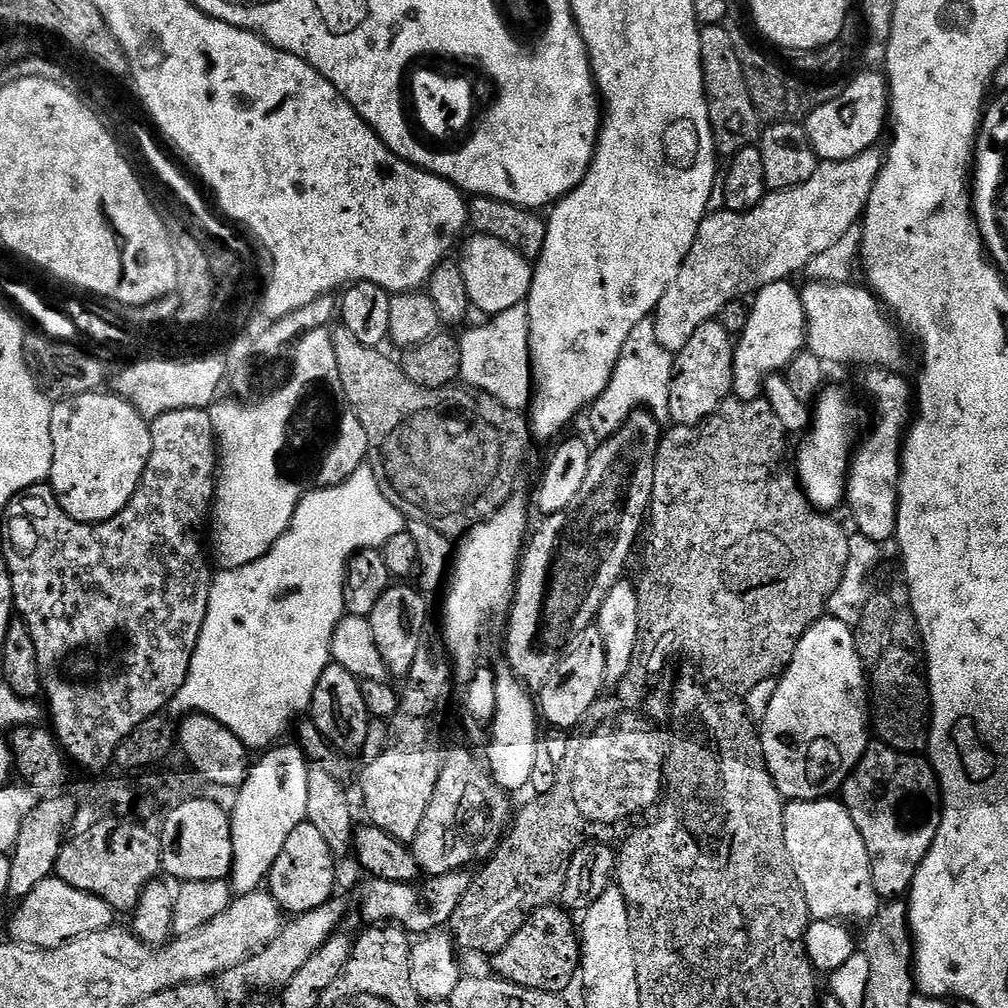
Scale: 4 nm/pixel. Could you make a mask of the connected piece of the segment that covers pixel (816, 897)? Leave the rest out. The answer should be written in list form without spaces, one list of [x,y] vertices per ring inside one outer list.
[[[836,798],[794,800],[785,803],[784,829],[786,830],[786,850],[790,850],[790,862],[794,862],[798,882],[802,882],[802,890],[806,894],[808,903],[808,915],[811,919],[837,922],[875,920],[882,907],[882,897],[878,895],[874,886],[872,859],[868,853],[868,847],[847,806]]]

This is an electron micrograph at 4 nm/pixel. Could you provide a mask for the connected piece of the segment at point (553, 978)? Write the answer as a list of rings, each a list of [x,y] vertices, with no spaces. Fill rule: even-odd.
[[[560,906],[539,908],[528,917],[528,921],[514,934],[514,938],[502,951],[491,957],[492,968],[501,980],[509,980],[523,988],[543,992],[567,993],[572,983],[577,983],[580,970],[580,937],[578,928],[572,925],[569,913]]]

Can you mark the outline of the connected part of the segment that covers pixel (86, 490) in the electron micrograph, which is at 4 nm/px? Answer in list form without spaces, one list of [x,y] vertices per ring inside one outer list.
[[[108,390],[87,392],[81,396],[69,396],[61,399],[61,401],[61,404],[57,403],[52,409],[52,445],[54,446],[54,454],[52,455],[50,487],[56,493],[56,497],[60,499],[62,510],[66,510],[66,514],[70,518],[74,518],[83,524],[104,524],[108,520],[113,520],[132,501],[140,481],[144,479],[144,471],[152,453],[152,425],[131,401],[124,400],[121,396],[115,395]]]

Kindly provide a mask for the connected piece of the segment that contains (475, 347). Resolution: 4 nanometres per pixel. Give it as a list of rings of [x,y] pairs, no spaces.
[[[527,307],[497,312],[489,324],[480,324],[459,337],[462,366],[460,374],[465,385],[489,392],[498,402],[513,410],[524,410],[531,405],[534,395],[532,370],[531,322]]]

